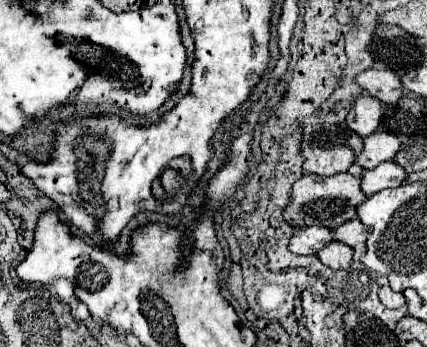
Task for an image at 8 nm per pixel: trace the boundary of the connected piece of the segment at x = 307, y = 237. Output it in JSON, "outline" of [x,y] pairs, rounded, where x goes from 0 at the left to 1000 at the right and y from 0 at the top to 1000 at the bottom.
{"outline":[[[717,654],[689,666],[674,718],[693,735],[740,735],[768,700],[778,700],[778,671],[768,660]]]}

